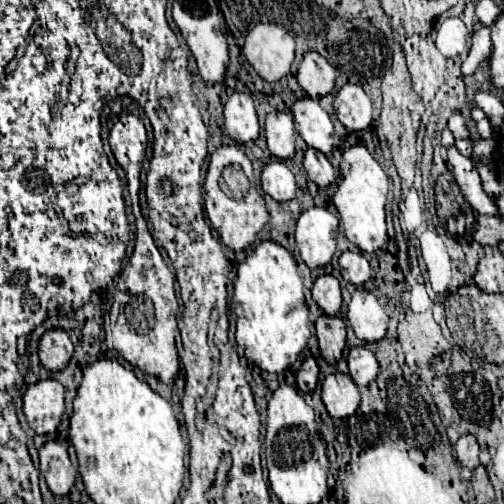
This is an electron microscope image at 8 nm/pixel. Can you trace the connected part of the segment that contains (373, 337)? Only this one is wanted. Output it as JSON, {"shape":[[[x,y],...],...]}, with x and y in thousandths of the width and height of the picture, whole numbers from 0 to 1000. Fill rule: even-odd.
{"shape":[[[706,571],[690,603],[690,639],[702,663],[722,679],[750,679],[762,671],[770,651],[770,623],[750,591],[726,571]]]}

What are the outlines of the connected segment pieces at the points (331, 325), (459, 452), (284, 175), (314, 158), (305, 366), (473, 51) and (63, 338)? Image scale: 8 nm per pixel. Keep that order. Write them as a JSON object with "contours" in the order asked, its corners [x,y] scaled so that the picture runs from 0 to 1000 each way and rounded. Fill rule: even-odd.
{"contours":[[[[639,623],[623,643],[635,679],[635,702],[655,722],[671,718],[679,710],[679,694],[687,683],[687,643],[679,639],[679,631],[651,623]]],[[[933,861],[913,865],[909,877],[901,881],[901,893],[905,893],[905,909],[909,909],[909,917],[917,925],[925,925],[933,933],[940,933],[940,929],[952,925],[952,913],[948,913],[952,889],[948,889],[948,877],[944,877],[940,865],[933,865]]],[[[556,317],[528,325],[520,337],[520,377],[552,401],[579,397],[587,385],[587,361],[579,337]]],[[[611,294],[603,302],[603,321],[599,325],[603,325],[603,337],[607,337],[611,353],[619,361],[627,361],[635,373],[643,373],[643,369],[663,361],[663,333],[659,333],[651,313],[635,298]]],[[[619,706],[603,710],[591,742],[587,742],[587,762],[599,778],[619,778],[631,762],[631,722]]],[[[956,56],[948,60],[940,71],[937,71],[937,91],[933,91],[933,103],[925,111],[925,119],[917,123],[917,143],[940,143],[944,131],[968,115],[976,99],[976,60],[972,56]]],[[[123,651],[91,655],[75,683],[75,706],[83,726],[95,730],[99,738],[123,734],[143,706],[143,675],[131,663],[131,655]]]]}

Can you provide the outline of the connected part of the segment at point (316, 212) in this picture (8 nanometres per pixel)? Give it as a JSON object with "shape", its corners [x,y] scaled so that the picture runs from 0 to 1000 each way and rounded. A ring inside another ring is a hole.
{"shape":[[[611,413],[587,440],[587,488],[611,532],[643,528],[667,500],[671,433],[647,413]]]}

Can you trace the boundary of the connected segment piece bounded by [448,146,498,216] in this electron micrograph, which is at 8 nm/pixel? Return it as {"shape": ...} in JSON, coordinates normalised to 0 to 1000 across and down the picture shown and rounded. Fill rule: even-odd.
{"shape":[[[905,290],[889,294],[889,325],[897,329],[897,345],[921,385],[921,393],[933,401],[933,409],[948,421],[948,425],[964,425],[964,429],[988,429],[988,413],[984,405],[960,385],[956,365],[952,365],[952,349],[948,337],[940,333],[937,317],[917,310],[909,302]]]}

